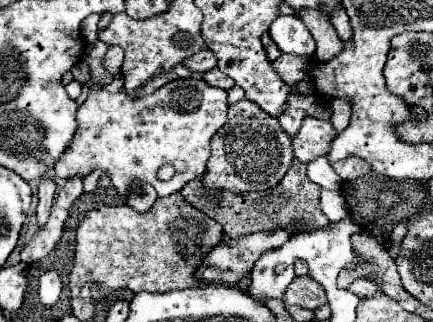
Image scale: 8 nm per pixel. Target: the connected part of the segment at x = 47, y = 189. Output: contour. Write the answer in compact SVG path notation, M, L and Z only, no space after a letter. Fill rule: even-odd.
M43 175L37 183L39 187L39 203L37 203L37 221L39 221L39 227L43 227L49 219L49 213L53 209L53 201L55 201L55 191L57 191L57 185L53 179L49 179L47 175Z

